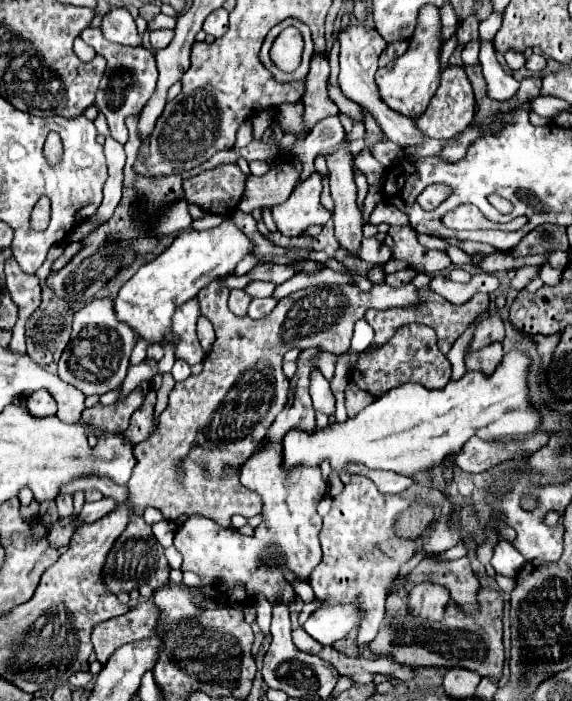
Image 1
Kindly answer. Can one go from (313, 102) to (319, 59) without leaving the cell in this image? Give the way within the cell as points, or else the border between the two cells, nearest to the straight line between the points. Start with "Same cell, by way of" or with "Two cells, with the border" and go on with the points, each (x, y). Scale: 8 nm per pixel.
Same cell, by way of (315, 81)

